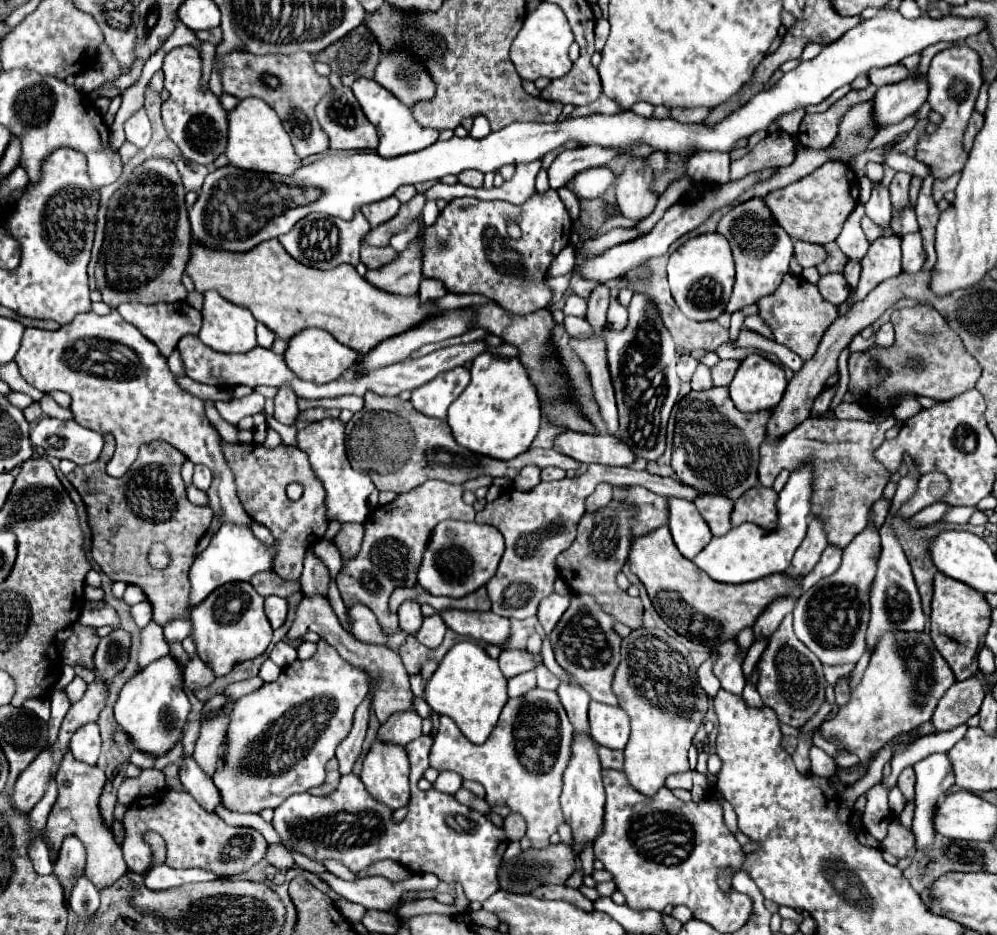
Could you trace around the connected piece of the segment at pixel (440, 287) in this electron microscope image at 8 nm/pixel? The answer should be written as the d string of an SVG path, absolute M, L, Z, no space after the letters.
M423 279L421 287L419 287L419 301L421 305L425 305L427 299L439 299L447 293L445 285L437 279Z

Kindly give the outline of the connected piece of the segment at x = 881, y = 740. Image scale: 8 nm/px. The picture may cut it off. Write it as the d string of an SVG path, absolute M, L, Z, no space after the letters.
M883 633L877 643L875 651L871 655L869 667L863 673L861 681L851 689L851 699L847 705L843 705L835 717L827 719L821 725L821 735L825 740L834 739L850 753L857 755L860 762L871 759L885 743L889 743L895 735L901 735L905 731L917 729L921 723L929 721L939 699L945 695L945 691L955 683L955 675L947 661L939 655L935 649L931 637L927 633Z

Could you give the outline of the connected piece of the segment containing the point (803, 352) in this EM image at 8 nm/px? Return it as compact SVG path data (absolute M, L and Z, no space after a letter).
M787 273L783 277L783 283L777 287L777 291L773 295L759 299L757 307L759 307L759 315L773 329L775 341L789 347L791 351L795 351L803 361L807 361L815 355L823 333L839 317L837 307L833 303L827 303L815 285L807 283L803 277L795 277L791 273Z

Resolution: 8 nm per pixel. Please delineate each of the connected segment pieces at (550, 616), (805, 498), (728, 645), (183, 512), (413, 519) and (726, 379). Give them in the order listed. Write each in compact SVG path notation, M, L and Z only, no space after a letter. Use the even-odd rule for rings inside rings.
M551 593L541 601L537 617L539 617L539 621L541 621L541 625L543 625L547 635L553 631L553 627L557 625L561 615L567 611L567 607L569 607L569 595Z
M799 465L797 471L791 473L787 485L779 493L777 501L777 527L773 531L765 531L753 523L743 523L739 527L733 527L723 537L713 537L711 543L693 559L693 563L705 571L713 581L717 583L749 583L757 581L761 577L783 573L797 547L801 545L809 517L811 517L811 481L813 481L813 467L811 465Z
M729 639L714 648L717 652L717 661L713 663L713 673L721 681L721 687L731 693L741 693L745 687L745 677L743 677L743 659L747 651L741 651L735 639Z
M105 435L103 439L105 445L99 459L87 465L87 477L95 479L95 495L87 491L85 481L71 481L87 505L91 555L111 581L139 585L153 605L153 619L163 627L169 619L179 613L183 615L187 609L193 551L199 539L207 533L213 515L209 507L189 503L181 479L181 465L187 457L181 451L175 451L175 447L163 441L141 445L141 455L145 455L145 473L125 473L121 479L113 479L105 473L105 465L115 451L115 439L111 435ZM155 541L165 543L171 551L171 565L163 571L153 569L147 561L149 547Z
M427 481L423 483L423 487L417 487L407 495L399 495L393 503L373 509L365 521L365 537L361 551L353 559L343 561L343 567L335 577L343 601L347 605L355 601L365 603L371 611L375 611L377 621L387 635L393 635L399 629L397 613L389 611L389 597L397 587L405 587L407 581L411 581L411 587L415 587L417 569L423 561L423 551L435 525L445 519L461 519L461 521L475 519L473 505L463 503L463 491L465 491L463 485ZM389 575L407 575L407 577L393 579Z
M729 359L729 361L719 361L715 367L711 367L711 377L713 377L713 387L723 387L729 385L731 379L735 377L739 369L739 361Z

